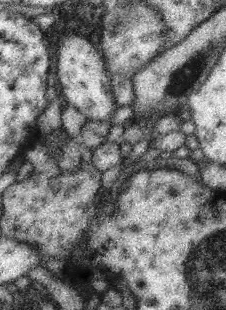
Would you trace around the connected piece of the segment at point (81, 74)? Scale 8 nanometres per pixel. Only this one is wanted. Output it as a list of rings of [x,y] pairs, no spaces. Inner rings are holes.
[[[68,32],[58,41],[56,78],[61,88],[62,105],[72,105],[86,120],[110,121],[117,108],[112,95],[111,74],[104,69],[104,63],[94,45],[78,33]]]

